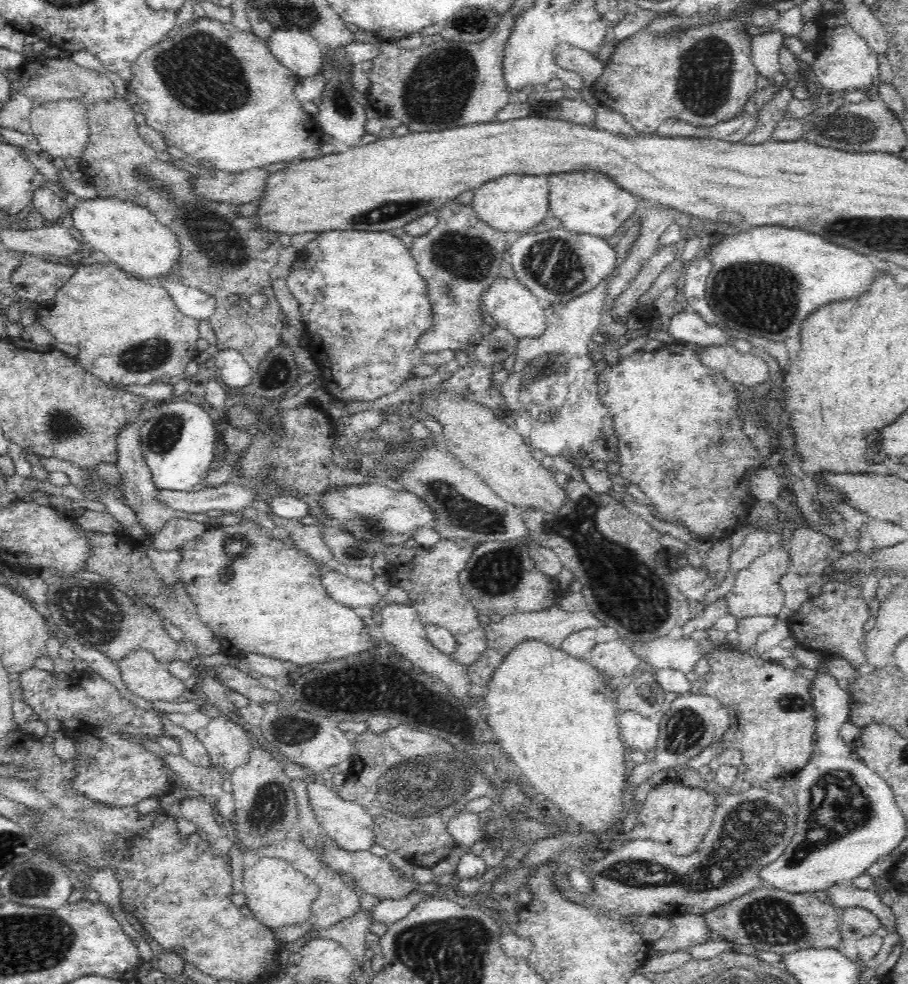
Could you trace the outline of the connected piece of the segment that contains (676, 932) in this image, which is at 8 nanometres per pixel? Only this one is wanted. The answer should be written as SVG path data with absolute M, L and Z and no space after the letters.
M686 913L672 919L674 929L671 934L650 943L651 951L655 954L662 956L672 952L688 952L693 946L710 940L710 929L704 915Z

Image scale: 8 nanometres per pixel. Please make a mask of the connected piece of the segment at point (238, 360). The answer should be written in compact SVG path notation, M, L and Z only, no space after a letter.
M222 350L215 354L215 364L224 383L242 388L253 380L253 369L238 350Z

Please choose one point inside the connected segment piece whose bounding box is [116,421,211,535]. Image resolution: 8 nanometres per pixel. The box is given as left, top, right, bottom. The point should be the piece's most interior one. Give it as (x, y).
(138, 490)

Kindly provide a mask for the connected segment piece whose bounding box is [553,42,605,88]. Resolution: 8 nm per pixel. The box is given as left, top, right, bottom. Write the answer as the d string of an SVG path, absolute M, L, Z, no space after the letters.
M560 42L554 48L553 55L558 66L580 75L583 86L588 88L602 76L605 67L605 63L599 62L592 53L569 42Z

